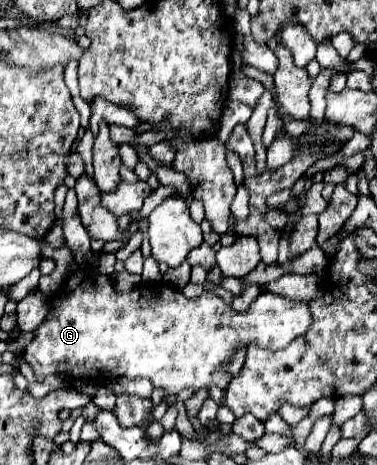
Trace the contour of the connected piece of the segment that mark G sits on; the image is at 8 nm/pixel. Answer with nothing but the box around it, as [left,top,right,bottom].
[23,269,309,395]

